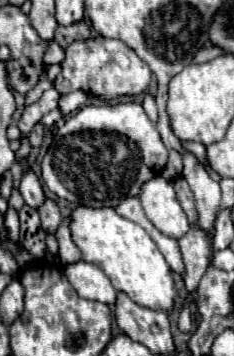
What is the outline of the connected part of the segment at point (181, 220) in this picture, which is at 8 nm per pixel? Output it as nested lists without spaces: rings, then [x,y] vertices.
[[[153,177],[151,181],[147,181],[141,189],[141,205],[145,209],[147,219],[167,237],[173,239],[181,239],[189,229],[189,221],[185,211],[179,205],[179,199],[173,191],[173,185],[159,177]]]

